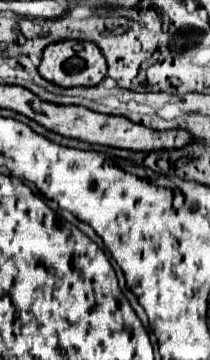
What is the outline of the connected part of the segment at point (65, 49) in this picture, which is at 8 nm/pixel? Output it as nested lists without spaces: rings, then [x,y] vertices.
[[[59,41],[57,45],[45,47],[41,55],[39,75],[59,87],[93,87],[105,79],[107,65],[97,45],[89,45],[87,41]]]

